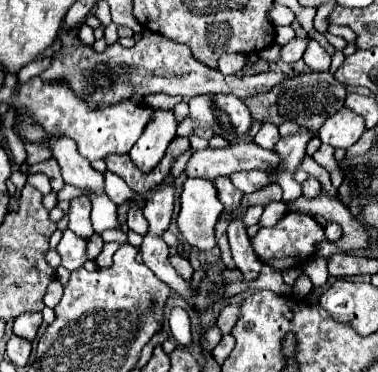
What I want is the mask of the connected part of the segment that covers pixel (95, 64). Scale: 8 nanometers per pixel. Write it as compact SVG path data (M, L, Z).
M65 30L61 36L63 48L53 56L51 66L41 72L45 80L59 80L65 78L77 94L81 94L93 106L119 102L121 98L129 98L133 94L147 96L153 92L167 92L171 96L183 96L185 100L199 96L199 94L235 94L237 98L247 98L249 94L265 92L277 86L285 74L281 72L265 72L251 76L245 74L243 78L237 76L223 76L219 70L209 70L201 66L193 56L189 56L189 48L177 42L169 42L161 34L153 34L145 30L143 38L133 48L123 48L117 42L109 46L103 54L93 52L89 46L83 46L75 32Z

